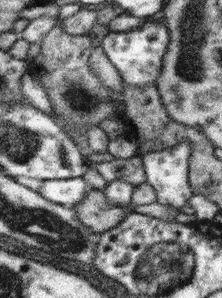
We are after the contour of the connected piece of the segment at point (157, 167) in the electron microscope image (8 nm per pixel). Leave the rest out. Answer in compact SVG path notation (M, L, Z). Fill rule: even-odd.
M181 141L172 148L139 154L147 167L148 183L157 189L161 204L180 209L194 195L188 181L188 162L193 150L190 143Z

